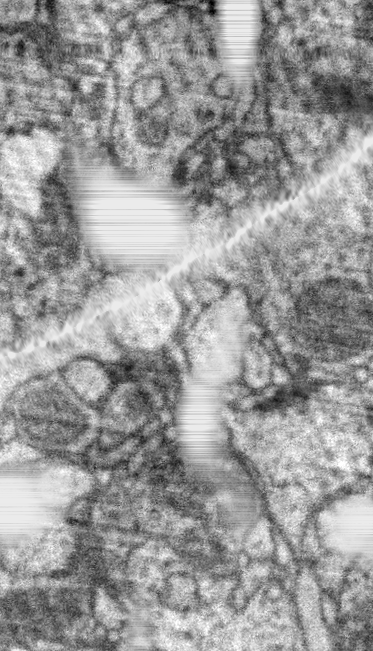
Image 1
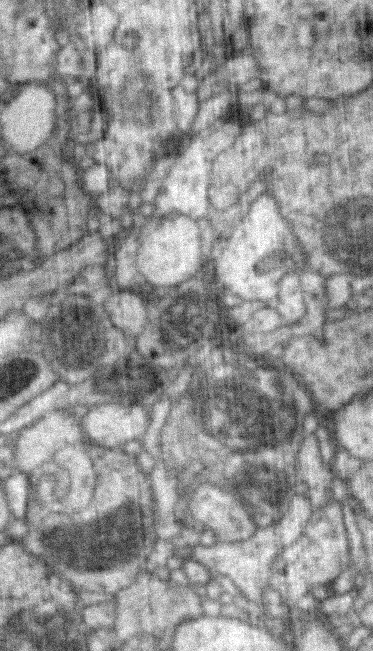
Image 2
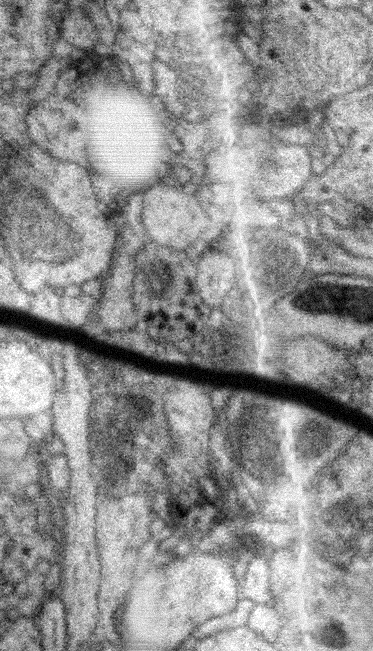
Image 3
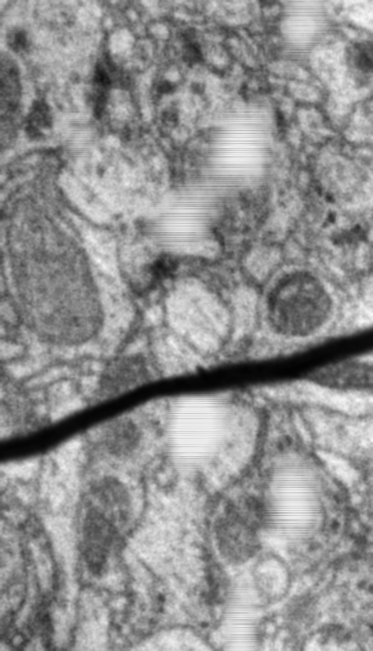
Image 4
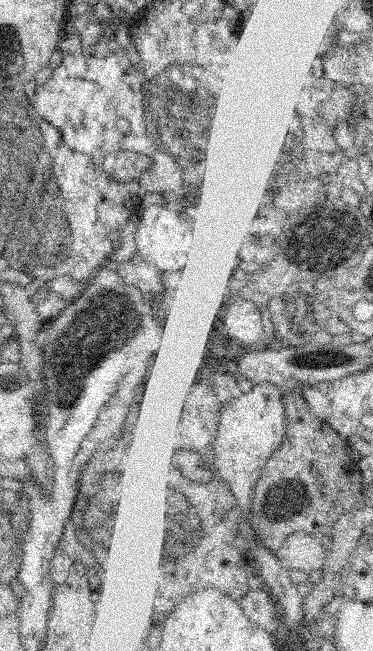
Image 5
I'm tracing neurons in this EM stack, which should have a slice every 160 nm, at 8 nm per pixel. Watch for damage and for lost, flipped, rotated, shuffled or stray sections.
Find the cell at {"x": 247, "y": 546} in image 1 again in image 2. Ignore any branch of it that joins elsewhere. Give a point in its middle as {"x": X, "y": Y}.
{"x": 312, "y": 472}

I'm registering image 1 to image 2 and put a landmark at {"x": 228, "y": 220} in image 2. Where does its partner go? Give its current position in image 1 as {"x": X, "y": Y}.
{"x": 206, "y": 293}

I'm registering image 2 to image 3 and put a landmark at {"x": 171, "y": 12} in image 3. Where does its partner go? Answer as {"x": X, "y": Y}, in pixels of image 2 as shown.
{"x": 147, "y": 51}

